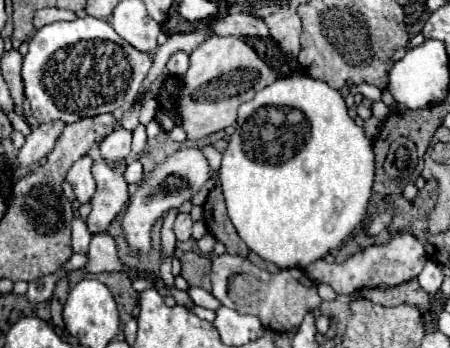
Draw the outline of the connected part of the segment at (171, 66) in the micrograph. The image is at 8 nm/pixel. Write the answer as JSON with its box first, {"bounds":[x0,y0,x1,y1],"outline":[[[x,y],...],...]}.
{"bounds":[168,51,188,75],"outline":[[[176,51],[176,53],[170,57],[170,61],[168,61],[168,71],[170,71],[172,75],[184,75],[186,69],[188,69],[188,53]]]}

